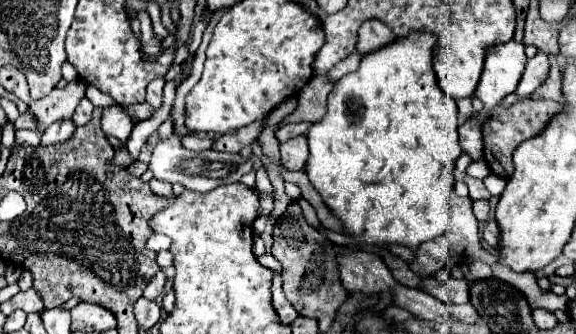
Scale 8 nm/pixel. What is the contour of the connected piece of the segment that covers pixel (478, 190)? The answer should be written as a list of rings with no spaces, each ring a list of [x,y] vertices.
[[[463,175],[463,181],[467,183],[469,187],[469,197],[471,199],[489,199],[489,191],[485,189],[483,181],[481,179],[475,179],[475,177],[469,177],[469,175]]]

